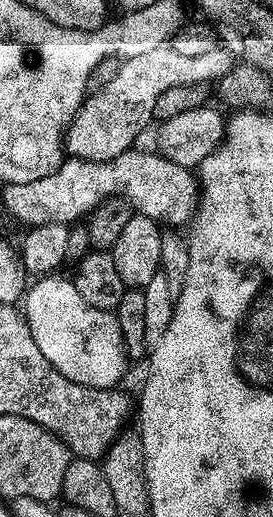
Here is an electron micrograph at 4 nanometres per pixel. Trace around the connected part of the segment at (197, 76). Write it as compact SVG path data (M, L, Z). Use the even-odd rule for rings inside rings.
M169 46L149 50L146 54L136 54L133 58L126 58L120 63L116 76L106 86L94 89L84 99L79 107L79 113L73 118L73 122L67 128L65 152L68 157L77 160L101 161L109 158L117 158L117 154L125 154L136 147L135 139L147 128L147 123L155 120L155 107L157 98L164 90L172 86L189 86L190 84L206 84L218 81L233 66L233 59L222 46L216 46L205 50L205 54L186 55L177 54Z

